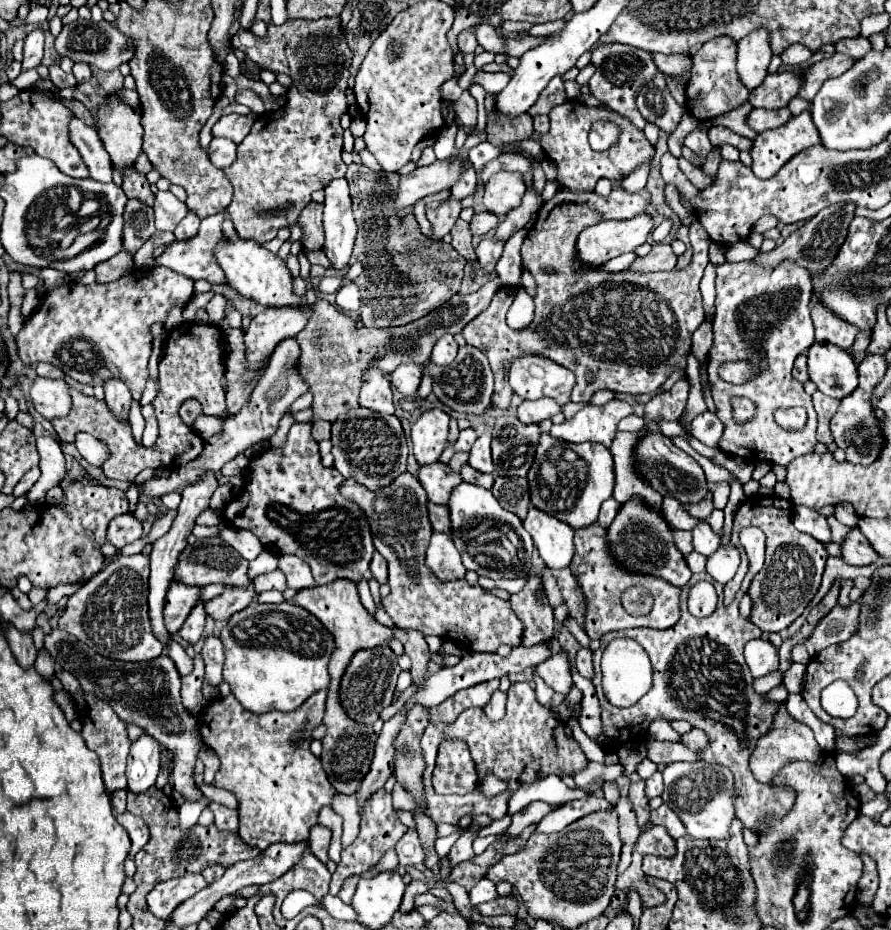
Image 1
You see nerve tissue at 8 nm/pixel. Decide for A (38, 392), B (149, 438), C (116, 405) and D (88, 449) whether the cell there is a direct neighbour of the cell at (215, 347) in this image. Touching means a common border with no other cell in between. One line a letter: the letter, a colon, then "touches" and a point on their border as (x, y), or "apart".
A: touches (70, 407)
B: touches (157, 429)
C: touches (112, 413)
D: touches (96, 438)

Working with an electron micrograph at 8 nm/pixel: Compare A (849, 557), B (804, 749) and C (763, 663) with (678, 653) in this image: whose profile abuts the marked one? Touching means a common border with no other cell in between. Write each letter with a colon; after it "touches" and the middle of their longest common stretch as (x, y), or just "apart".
A: apart
B: touches (754, 749)
C: touches (744, 657)

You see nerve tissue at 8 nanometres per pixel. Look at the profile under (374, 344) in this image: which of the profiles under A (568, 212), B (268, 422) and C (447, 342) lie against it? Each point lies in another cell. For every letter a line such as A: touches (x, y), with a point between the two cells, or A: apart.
A: touches (482, 311)
B: touches (298, 365)
C: touches (436, 342)

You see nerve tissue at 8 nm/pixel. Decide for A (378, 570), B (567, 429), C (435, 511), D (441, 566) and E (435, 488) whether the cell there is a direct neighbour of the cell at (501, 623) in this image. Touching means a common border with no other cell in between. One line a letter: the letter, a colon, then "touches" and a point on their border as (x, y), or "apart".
A: touches (386, 562)
B: apart
C: touches (428, 518)
D: touches (431, 568)
E: touches (423, 489)

